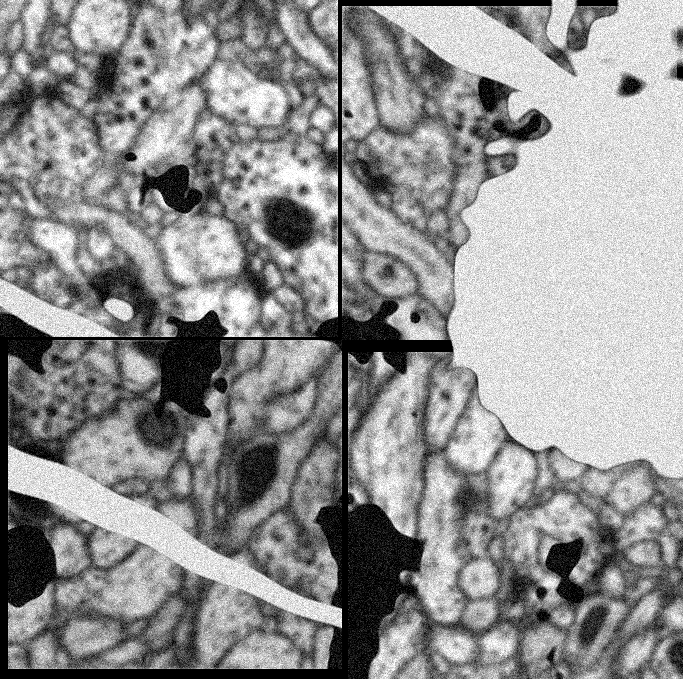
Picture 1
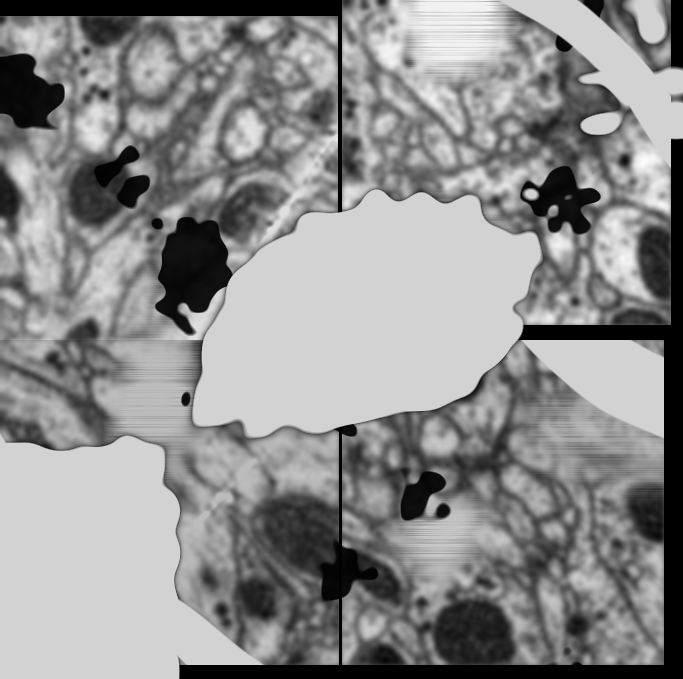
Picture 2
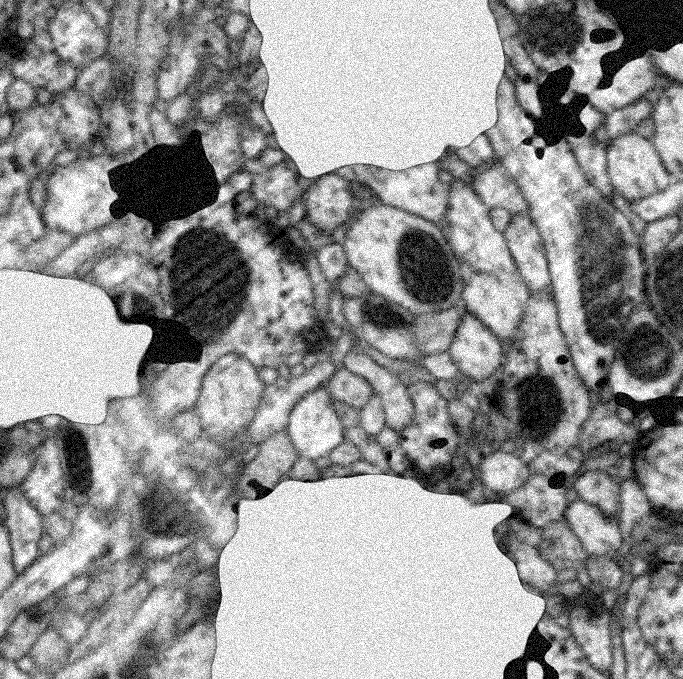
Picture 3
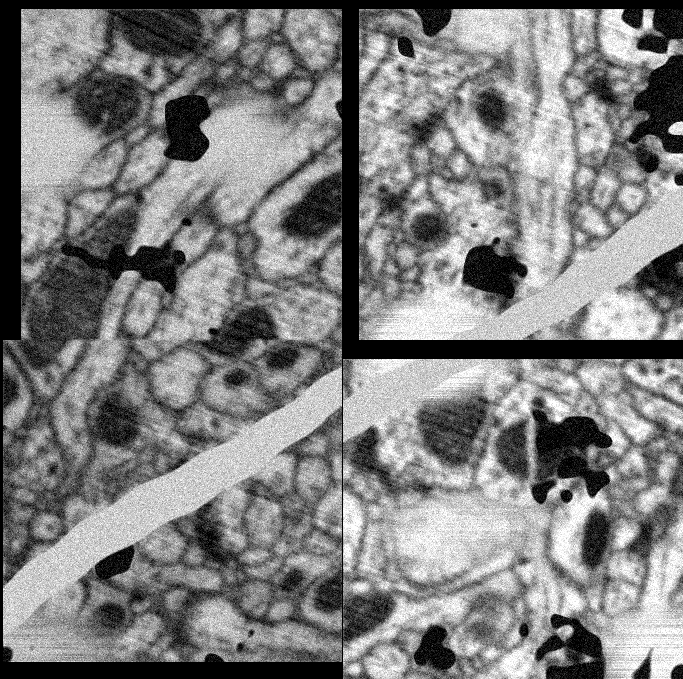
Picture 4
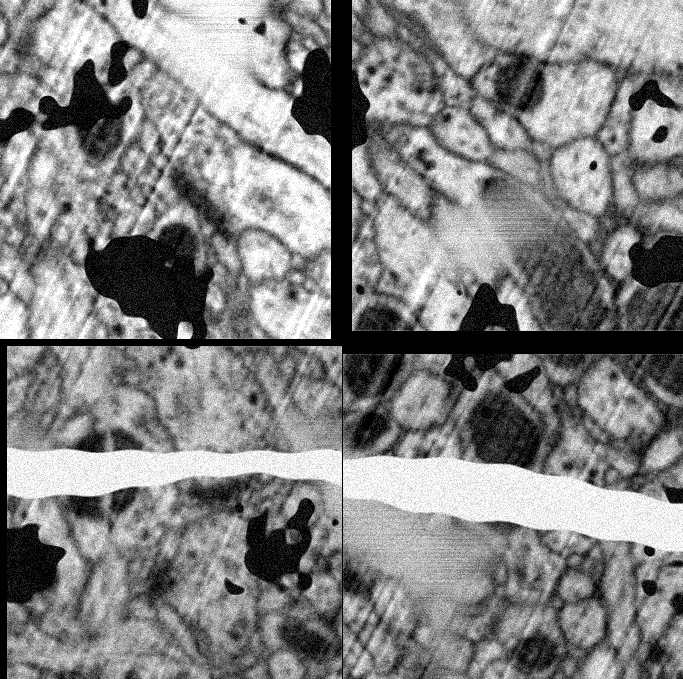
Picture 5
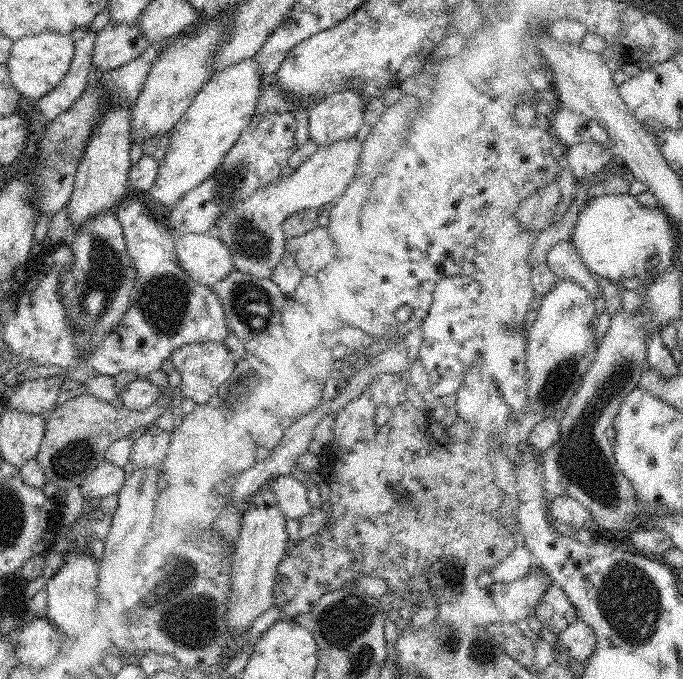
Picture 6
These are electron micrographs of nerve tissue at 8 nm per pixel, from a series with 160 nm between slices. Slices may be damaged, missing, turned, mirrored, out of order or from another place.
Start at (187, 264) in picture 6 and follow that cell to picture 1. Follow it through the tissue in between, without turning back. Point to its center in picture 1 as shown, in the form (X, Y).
(509, 479)

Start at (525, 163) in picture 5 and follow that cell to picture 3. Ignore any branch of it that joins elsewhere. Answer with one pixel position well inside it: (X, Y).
(592, 156)

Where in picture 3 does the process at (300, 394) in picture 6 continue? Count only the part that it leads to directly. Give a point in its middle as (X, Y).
(348, 387)

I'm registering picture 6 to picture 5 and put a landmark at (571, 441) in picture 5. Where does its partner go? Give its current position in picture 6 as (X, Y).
(32, 309)

